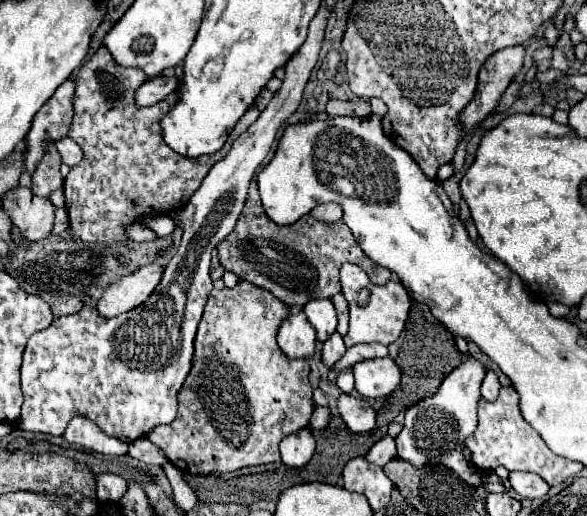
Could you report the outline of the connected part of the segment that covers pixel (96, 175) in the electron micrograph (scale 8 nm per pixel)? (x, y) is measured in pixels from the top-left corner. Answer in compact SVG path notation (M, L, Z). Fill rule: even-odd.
M103 46L75 76L75 116L69 138L81 146L83 160L65 178L65 208L75 240L103 244L127 242L127 228L137 220L153 214L169 216L171 212L179 212L195 194L209 168L227 156L233 140L261 114L257 104L253 104L219 152L197 158L181 156L163 142L161 130L161 118L177 104L179 94L173 92L165 100L141 108L135 104L135 92L143 82L147 82L145 72L139 68L121 68Z

